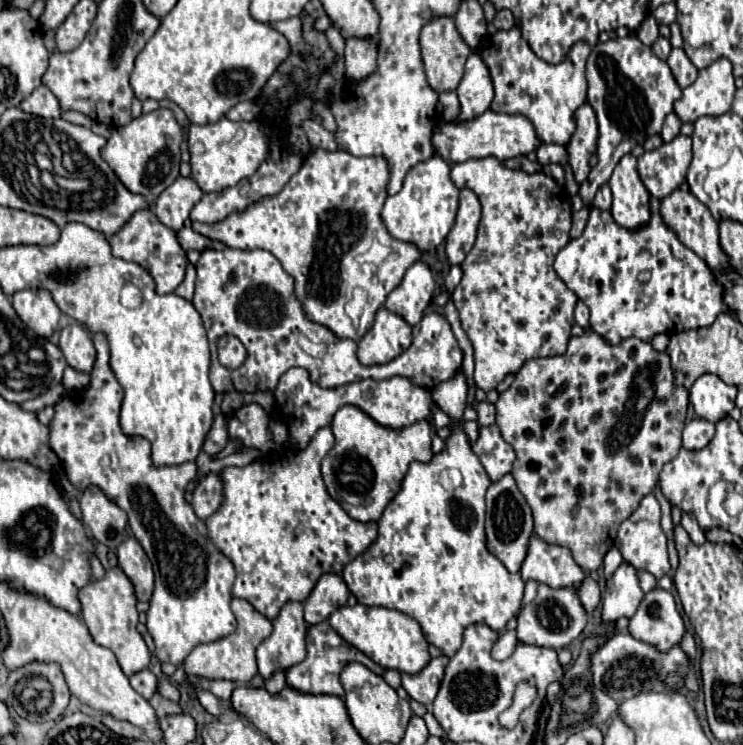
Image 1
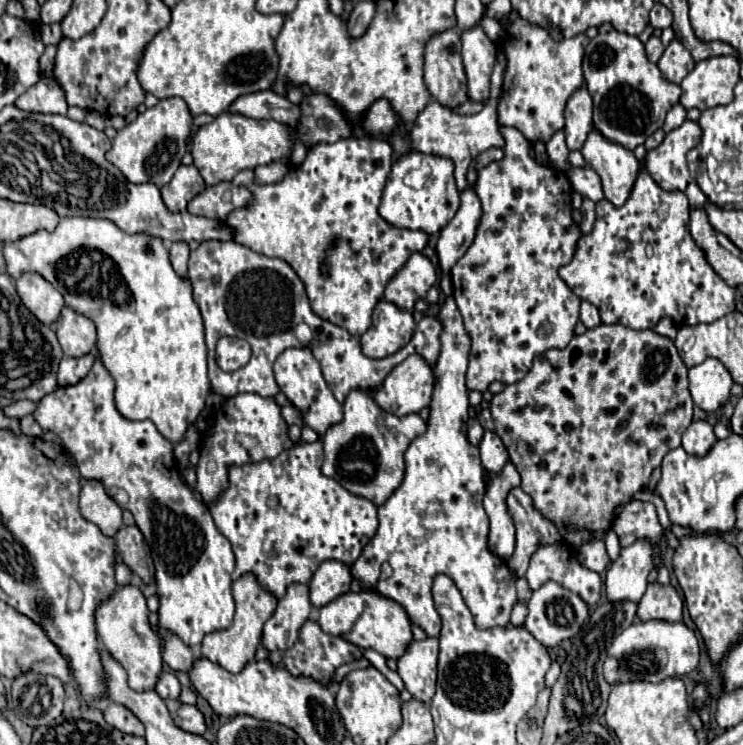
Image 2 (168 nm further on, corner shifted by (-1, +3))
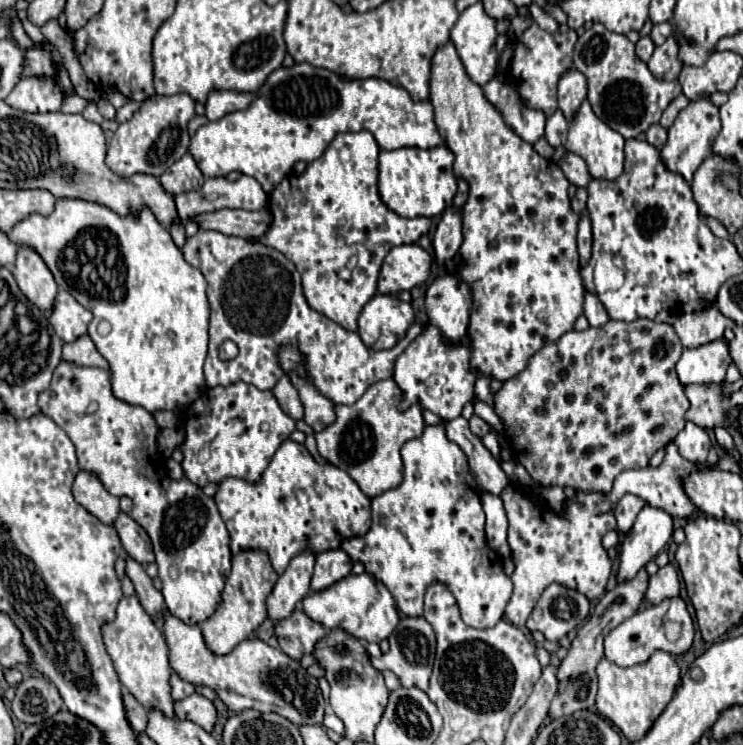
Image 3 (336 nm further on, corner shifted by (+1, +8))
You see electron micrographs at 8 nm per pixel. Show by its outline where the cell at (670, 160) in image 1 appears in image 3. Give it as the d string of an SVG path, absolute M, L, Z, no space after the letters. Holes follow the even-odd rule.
M695 100L689 102L689 106L685 110L679 112L677 120L673 122L673 126L669 128L669 138L663 144L663 148L659 150L659 158L661 162L667 166L667 170L681 174L687 184L691 184L695 170L699 168L699 164L709 156L711 152L711 142L717 136L721 128L721 120L719 120L719 108L715 108L709 100Z

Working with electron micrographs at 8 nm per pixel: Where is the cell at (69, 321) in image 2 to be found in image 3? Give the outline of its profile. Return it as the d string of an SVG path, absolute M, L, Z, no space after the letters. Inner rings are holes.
M59 290L49 322L63 342L73 342L79 336L87 334L87 326L91 320L93 314L87 308L83 308L69 292Z

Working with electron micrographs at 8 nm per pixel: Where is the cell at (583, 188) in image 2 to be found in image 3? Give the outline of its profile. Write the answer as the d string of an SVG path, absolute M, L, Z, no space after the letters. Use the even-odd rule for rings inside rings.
M567 152L565 158L559 162L559 168L563 170L563 174L567 176L567 180L569 180L573 186L583 186L583 188L589 186L591 174L589 174L587 164L585 164L585 160L583 160L581 156Z

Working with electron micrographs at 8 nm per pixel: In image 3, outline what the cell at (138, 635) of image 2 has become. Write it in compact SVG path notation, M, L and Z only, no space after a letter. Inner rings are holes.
M137 596L121 598L115 620L103 624L103 640L121 684L137 698L137 702L141 702L145 708L159 708L165 716L173 716L175 712L169 694L169 650L165 638L161 636L149 614L141 608Z

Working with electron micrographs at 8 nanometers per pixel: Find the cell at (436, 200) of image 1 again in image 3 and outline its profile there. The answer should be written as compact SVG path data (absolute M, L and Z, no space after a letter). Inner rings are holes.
M399 148L379 154L379 194L389 210L403 218L435 218L453 204L457 178L453 174L453 152L449 148Z

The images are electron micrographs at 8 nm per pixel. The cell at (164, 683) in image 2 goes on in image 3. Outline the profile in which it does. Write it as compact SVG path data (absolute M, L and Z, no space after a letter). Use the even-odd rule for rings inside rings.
M175 672L171 674L169 684L171 684L171 696L173 696L173 700L183 700L185 696L189 696L189 694L195 692L195 686L189 684L189 682L185 682L185 680L181 680Z

